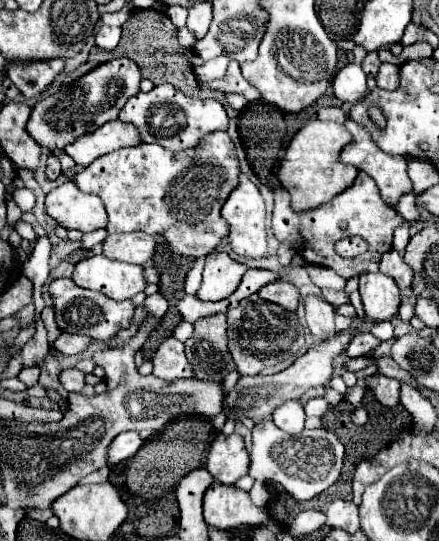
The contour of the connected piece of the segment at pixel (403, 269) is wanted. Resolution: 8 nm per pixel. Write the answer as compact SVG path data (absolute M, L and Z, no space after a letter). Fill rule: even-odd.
M390 250L380 260L380 272L388 274L396 280L400 290L406 290L412 284L412 268L402 260L402 256L396 250Z

